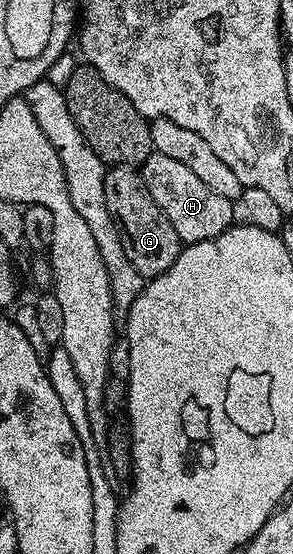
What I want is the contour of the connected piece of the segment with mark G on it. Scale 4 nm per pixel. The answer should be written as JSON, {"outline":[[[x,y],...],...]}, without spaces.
{"outline":[[[119,165],[108,170],[106,175],[106,205],[107,211],[113,217],[113,221],[121,234],[123,250],[127,259],[138,271],[139,275],[146,279],[152,279],[163,275],[175,263],[175,259],[183,248],[183,243],[171,227],[171,219],[163,215],[159,203],[151,199],[145,182],[141,180],[136,168]]]}

